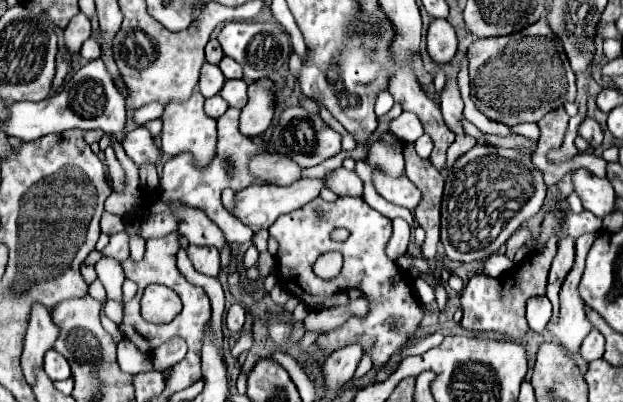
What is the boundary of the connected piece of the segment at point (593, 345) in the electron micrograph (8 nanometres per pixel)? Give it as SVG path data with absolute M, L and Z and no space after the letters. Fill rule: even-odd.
M592 328L592 332L584 338L580 354L582 354L582 358L586 362L602 358L602 354L604 354L604 340L602 340L602 334L596 328Z

